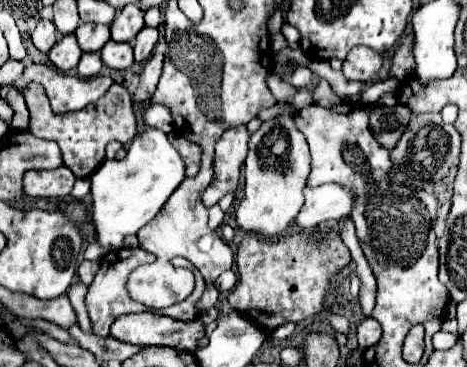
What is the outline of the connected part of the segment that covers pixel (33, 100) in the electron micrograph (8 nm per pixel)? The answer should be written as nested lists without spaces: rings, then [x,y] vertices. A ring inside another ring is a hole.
[[[29,83],[29,87],[25,87],[23,97],[31,113],[29,133],[39,139],[59,143],[63,163],[73,171],[77,179],[87,179],[99,167],[99,163],[105,159],[105,145],[109,141],[121,141],[125,145],[137,133],[135,113],[131,107],[131,95],[127,93],[127,89],[123,89],[117,83],[97,103],[91,103],[85,109],[73,111],[67,115],[57,115],[51,111],[45,89],[39,83]]]

